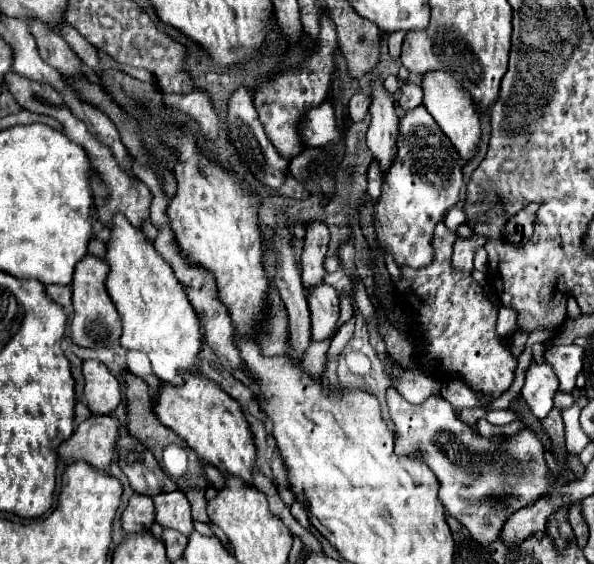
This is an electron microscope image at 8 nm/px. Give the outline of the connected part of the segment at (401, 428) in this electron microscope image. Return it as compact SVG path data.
M390 387L386 393L386 400L390 420L392 420L394 432L396 432L396 442L394 442L396 454L406 454L406 456L422 454L422 460L428 464L428 468L434 472L434 476L440 482L440 500L442 500L446 512L450 516L458 518L468 528L472 538L476 542L480 542L484 548L488 548L498 538L500 528L504 526L504 522L508 518L506 510L498 510L488 502L492 496L498 496L498 494L510 496L512 510L518 510L522 506L534 504L538 500L538 496L542 496L546 492L548 466L544 460L544 444L536 438L536 434L530 428L522 430L520 434L510 436L502 442L490 442L490 440L474 436L472 430L468 426L464 426L462 420L458 420L452 404L448 400L444 400L442 396L428 398L422 404L410 404L410 402L402 400L402 396L396 392L394 387Z

